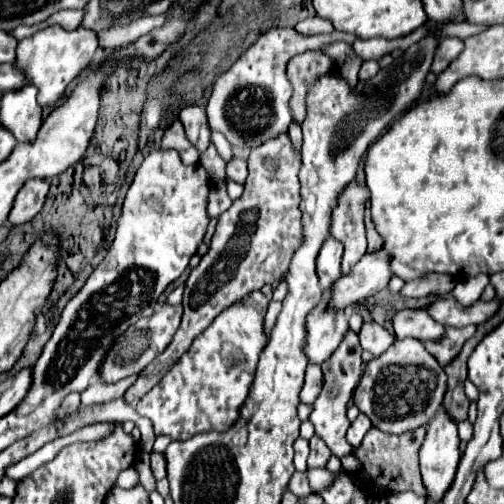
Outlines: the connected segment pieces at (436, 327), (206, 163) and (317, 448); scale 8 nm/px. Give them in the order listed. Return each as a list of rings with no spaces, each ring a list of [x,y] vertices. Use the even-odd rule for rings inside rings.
[[[408,308],[408,310],[396,312],[392,326],[398,340],[416,338],[420,342],[438,340],[442,338],[442,332],[446,330],[436,320],[430,320],[430,314],[426,312],[426,308],[414,308],[414,310]]]
[[[212,142],[206,152],[201,153],[199,163],[214,181],[226,176],[226,162],[220,157]]]
[[[312,436],[308,468],[326,468],[326,462],[330,456],[332,456],[332,452],[328,450],[328,446],[318,436]]]

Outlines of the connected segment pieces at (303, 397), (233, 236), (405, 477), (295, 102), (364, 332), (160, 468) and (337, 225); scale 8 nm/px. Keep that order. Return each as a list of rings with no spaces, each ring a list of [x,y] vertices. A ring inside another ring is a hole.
[[[308,364],[306,368],[306,382],[304,382],[304,388],[300,392],[300,401],[306,404],[313,404],[320,392],[322,392],[322,370],[318,364]]]
[[[280,134],[250,152],[248,170],[250,174],[244,184],[244,194],[220,216],[208,254],[202,256],[200,264],[190,270],[184,288],[184,316],[180,328],[168,348],[158,354],[156,360],[150,362],[144,372],[138,374],[138,380],[126,390],[124,400],[128,404],[138,402],[150,388],[154,388],[172,364],[188,352],[192,340],[206,330],[222,310],[240,302],[250,292],[260,290],[264,284],[284,278],[290,256],[302,242],[302,222],[298,210],[300,156],[292,150],[288,136]]]
[[[426,426],[404,434],[386,434],[386,432],[380,432],[378,428],[368,430],[362,444],[354,452],[354,456],[360,458],[360,462],[364,464],[364,470],[368,472],[366,480],[378,480],[380,496],[386,496],[390,490],[398,490],[398,492],[412,490],[420,496],[426,494],[420,478],[420,468],[418,468],[418,450],[422,446],[424,436],[426,436]],[[392,484],[398,484],[398,488],[394,488]]]
[[[304,52],[290,60],[288,70],[286,70],[292,90],[294,90],[290,98],[290,110],[292,110],[292,118],[298,124],[302,124],[302,120],[306,118],[308,84],[318,80],[318,76],[326,76],[336,70],[338,70],[338,62],[322,52]]]
[[[376,322],[362,324],[362,330],[360,330],[358,338],[360,338],[362,350],[372,352],[374,356],[380,356],[382,352],[386,352],[386,348],[390,348],[390,344],[394,342],[394,336]]]
[[[152,452],[152,454],[150,454],[150,460],[152,460],[152,476],[154,476],[156,480],[162,480],[162,478],[166,476],[166,462],[164,462],[164,456]]]
[[[354,180],[342,196],[338,198],[338,206],[332,210],[332,226],[330,232],[336,240],[342,242],[342,274],[350,272],[354,264],[366,254],[366,232],[364,232],[364,202],[368,198],[368,190],[358,186]]]

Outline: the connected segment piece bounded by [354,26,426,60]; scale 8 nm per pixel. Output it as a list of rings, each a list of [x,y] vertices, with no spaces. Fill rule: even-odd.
[[[426,28],[414,30],[410,36],[402,36],[402,40],[386,40],[386,38],[372,38],[372,40],[356,40],[354,42],[354,52],[362,60],[380,60],[384,54],[390,54],[392,50],[400,48],[406,50],[414,42],[418,42],[426,34]]]

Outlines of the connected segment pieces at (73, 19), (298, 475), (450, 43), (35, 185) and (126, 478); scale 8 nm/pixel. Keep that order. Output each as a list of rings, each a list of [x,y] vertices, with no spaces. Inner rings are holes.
[[[58,10],[54,12],[50,18],[46,18],[40,26],[52,26],[52,24],[60,24],[64,28],[78,28],[82,24],[82,16],[86,12],[78,12],[78,10]]]
[[[294,472],[290,484],[288,484],[288,490],[294,492],[296,496],[308,496],[310,494],[310,488],[308,488],[308,478],[306,478],[306,472]]]
[[[444,38],[440,42],[440,48],[438,48],[438,54],[434,58],[434,64],[432,64],[432,72],[434,74],[440,74],[452,60],[456,60],[460,56],[464,48],[464,42],[460,38]]]
[[[42,178],[28,180],[20,188],[20,192],[14,200],[14,206],[12,206],[12,212],[8,218],[10,224],[16,226],[16,224],[30,222],[40,212],[40,208],[44,206],[46,194],[48,194],[48,182],[46,180],[42,180]]]
[[[128,468],[124,470],[122,474],[118,474],[118,480],[116,480],[116,488],[132,488],[134,484],[138,484],[138,474],[134,468]]]

